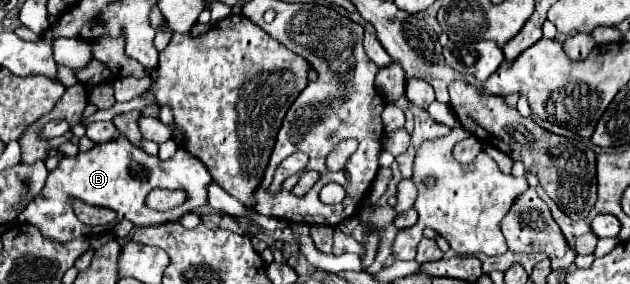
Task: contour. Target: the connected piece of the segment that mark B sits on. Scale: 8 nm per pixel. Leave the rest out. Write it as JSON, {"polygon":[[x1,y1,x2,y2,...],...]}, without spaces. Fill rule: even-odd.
{"polygon":[[119,135,113,141,99,143,85,153,77,153,75,157,63,157,59,161,59,167,49,173,41,193,19,215,19,223,29,223,29,225,37,227,45,239,55,241,55,243,65,243,65,241,73,241,79,237,107,233,123,219,131,221,135,227,173,223,173,221,179,221,185,213,193,213,195,209,205,207,209,203,207,187,211,185,211,181,213,179,209,177,205,165,201,161,197,161,195,157,191,157,189,153,177,151,171,159,161,161,159,157,141,151,139,147,131,145,123,135],[153,187,185,189,189,199,185,201,185,205,181,205,179,209,173,209,173,211,165,211,165,213,151,211,145,207,145,197],[71,197,77,197,89,205,113,209,117,213,117,219,103,227,83,225,71,209,71,203,69,203]]}

